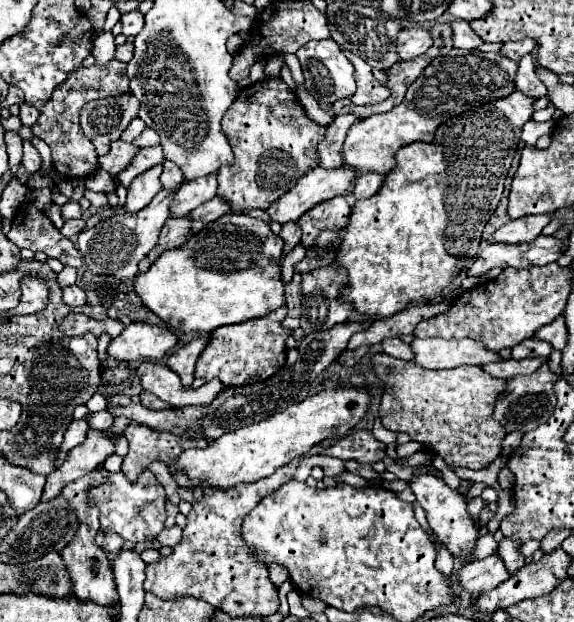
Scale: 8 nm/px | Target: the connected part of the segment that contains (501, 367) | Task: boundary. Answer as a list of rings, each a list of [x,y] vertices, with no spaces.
[[[526,358],[526,360],[500,360],[482,366],[488,374],[496,378],[514,378],[518,374],[532,374],[536,372],[542,364],[548,364],[548,358]]]

